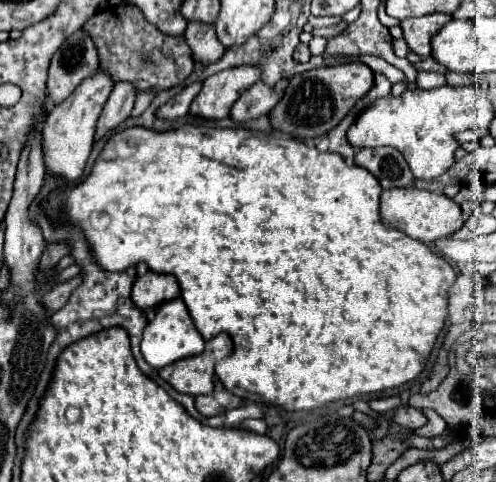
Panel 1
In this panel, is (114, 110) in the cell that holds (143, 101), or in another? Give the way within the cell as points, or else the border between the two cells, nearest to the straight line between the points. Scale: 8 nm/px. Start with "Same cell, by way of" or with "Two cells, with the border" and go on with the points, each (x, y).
Two cells, with the border (130, 117), (138, 92)

